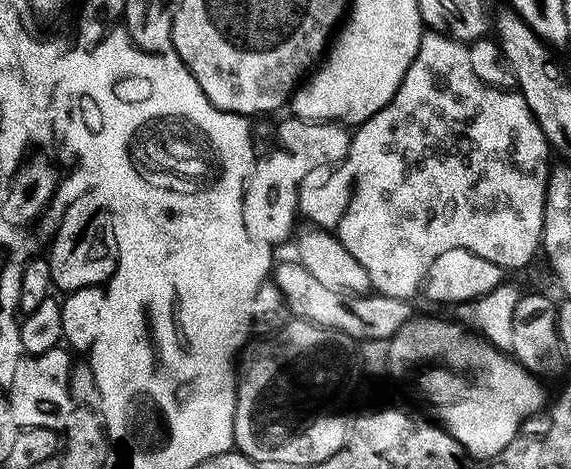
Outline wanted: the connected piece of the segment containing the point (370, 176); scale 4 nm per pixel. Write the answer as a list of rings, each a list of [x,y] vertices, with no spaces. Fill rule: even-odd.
[[[468,62],[462,64],[462,70],[452,72],[452,96],[448,96],[448,102],[440,104],[438,110],[438,122],[428,122],[424,120],[424,96],[414,96],[416,92],[412,90],[412,84],[408,84],[408,73],[400,82],[396,94],[387,104],[383,106],[375,116],[370,116],[365,122],[365,127],[370,128],[370,132],[362,126],[353,129],[350,138],[349,152],[354,156],[354,190],[351,201],[348,202],[347,212],[340,218],[336,227],[338,240],[348,250],[364,270],[368,270],[370,283],[379,293],[384,291],[386,276],[416,276],[416,280],[426,278],[424,270],[429,270],[432,262],[436,262],[436,254],[442,254],[442,250],[452,250],[452,246],[467,248],[480,258],[488,258],[488,262],[496,262],[503,270],[510,270],[510,262],[506,258],[522,258],[522,250],[530,248],[533,252],[539,251],[539,244],[532,244],[532,238],[542,238],[542,227],[544,226],[544,208],[546,181],[550,176],[552,167],[552,149],[546,143],[544,134],[540,130],[537,122],[532,122],[533,114],[528,114],[528,102],[524,102],[522,93],[517,90],[509,92],[506,88],[493,88],[490,84],[485,84],[478,77],[479,69],[476,66],[468,66]]]

